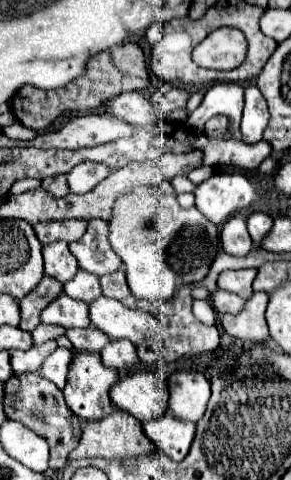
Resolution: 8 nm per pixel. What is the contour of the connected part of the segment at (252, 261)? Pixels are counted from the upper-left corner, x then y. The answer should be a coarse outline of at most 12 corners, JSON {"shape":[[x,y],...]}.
{"shape":[[255,247],[245,257],[219,251],[201,283],[213,291],[215,279],[225,269],[261,267]]}

